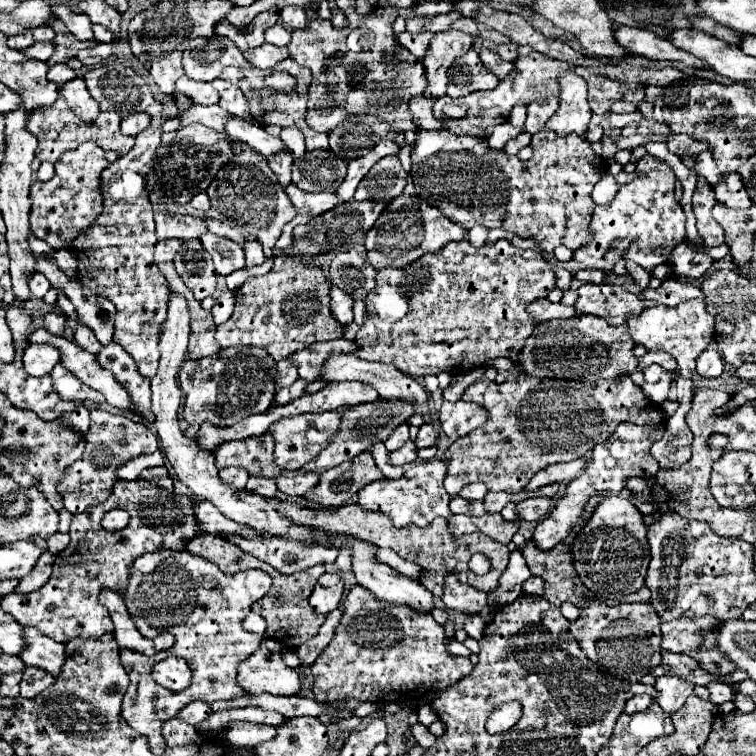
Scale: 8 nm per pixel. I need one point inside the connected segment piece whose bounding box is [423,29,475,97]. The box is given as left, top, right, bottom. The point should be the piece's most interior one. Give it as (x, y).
(445, 47)

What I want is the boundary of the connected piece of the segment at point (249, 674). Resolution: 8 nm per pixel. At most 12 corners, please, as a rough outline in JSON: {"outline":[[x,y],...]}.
{"outline":[[259,647],[239,667],[249,693],[295,695],[297,671]]}

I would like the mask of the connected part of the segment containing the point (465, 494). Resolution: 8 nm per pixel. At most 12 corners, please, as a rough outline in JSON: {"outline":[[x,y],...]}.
{"outline":[[471,483],[461,489],[463,499],[483,499],[485,483]]}

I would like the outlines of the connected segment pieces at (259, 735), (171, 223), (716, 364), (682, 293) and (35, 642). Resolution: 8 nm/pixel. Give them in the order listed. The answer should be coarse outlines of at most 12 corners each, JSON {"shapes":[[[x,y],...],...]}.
{"shapes":[[[229,723],[223,737],[233,745],[255,747],[277,735],[271,725]],[[157,211],[157,239],[195,239],[207,231],[199,217]],[[715,349],[703,351],[697,359],[701,377],[719,377],[723,359]],[[675,275],[663,279],[645,299],[669,307],[687,299],[703,299],[703,291]],[[23,627],[25,665],[61,673],[63,643]]]}

